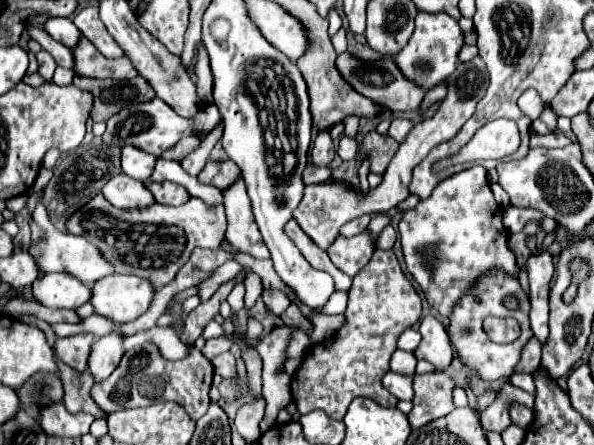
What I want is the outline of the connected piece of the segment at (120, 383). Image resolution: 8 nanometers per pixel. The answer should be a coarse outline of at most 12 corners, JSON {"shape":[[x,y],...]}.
{"shape":[[154,344],[124,352],[92,388],[116,410],[174,400],[192,420],[210,406],[212,364],[194,346],[180,362]]}

